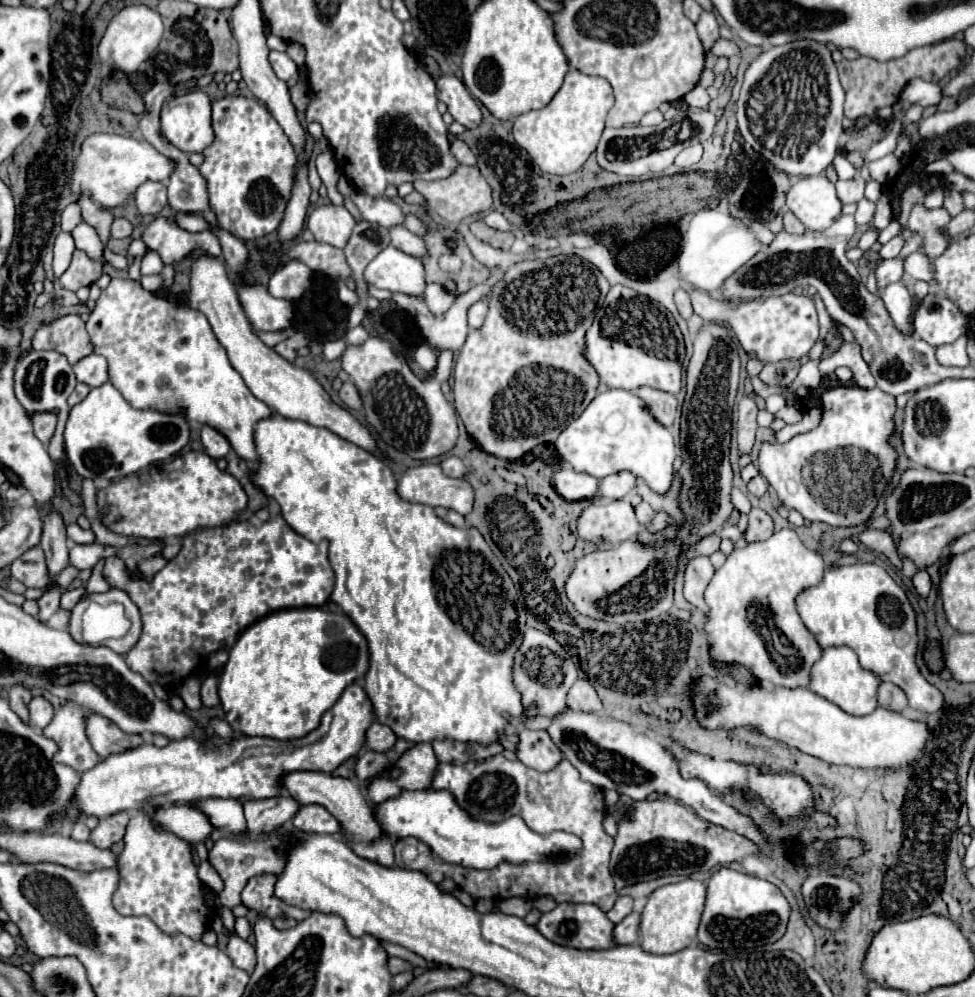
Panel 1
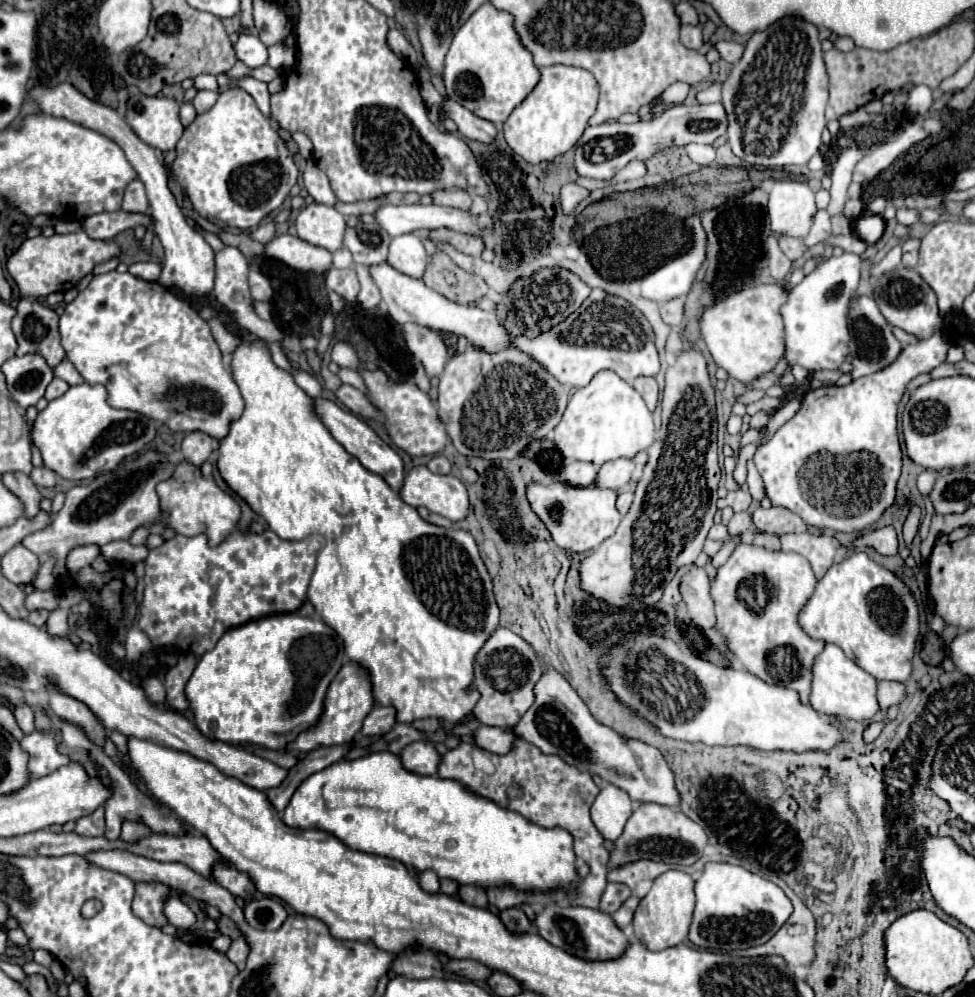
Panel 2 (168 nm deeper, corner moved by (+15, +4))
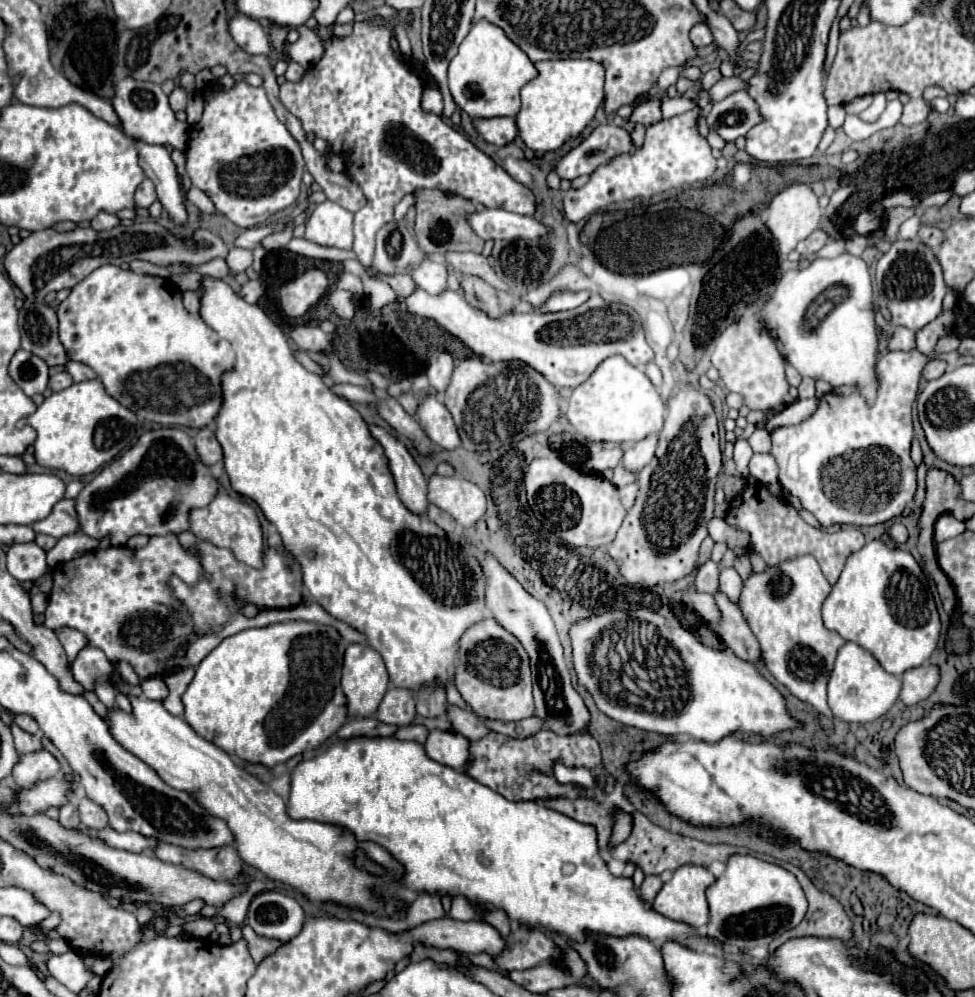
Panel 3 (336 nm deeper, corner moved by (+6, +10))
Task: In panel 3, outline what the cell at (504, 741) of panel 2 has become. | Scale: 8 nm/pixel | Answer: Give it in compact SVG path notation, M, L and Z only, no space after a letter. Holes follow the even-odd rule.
M449 706L447 718L451 720L453 728L459 734L463 734L467 740L481 740L489 732L487 726L481 722L481 718L477 718L473 712L461 710L457 706Z

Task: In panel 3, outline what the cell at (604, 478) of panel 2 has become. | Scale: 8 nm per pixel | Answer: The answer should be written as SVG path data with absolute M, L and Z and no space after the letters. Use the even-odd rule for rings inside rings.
M649 436L637 444L631 444L627 446L625 454L623 454L623 468L627 472L639 472L643 466L647 466L653 458L653 452L655 452L655 444L657 444L657 438L655 436Z

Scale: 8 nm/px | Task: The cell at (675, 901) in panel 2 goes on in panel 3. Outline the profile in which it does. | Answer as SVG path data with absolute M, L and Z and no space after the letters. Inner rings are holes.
M685 864L673 872L669 882L663 884L651 908L671 920L685 922L699 930L709 920L705 888L713 880L715 876L707 868Z

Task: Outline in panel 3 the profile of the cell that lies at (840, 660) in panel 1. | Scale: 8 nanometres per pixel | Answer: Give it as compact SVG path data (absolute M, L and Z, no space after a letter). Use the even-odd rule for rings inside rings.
M847 642L839 650L835 668L829 676L827 684L829 708L835 718L845 722L859 722L859 724L873 722L889 712L889 708L899 698L899 690L901 690L901 680L897 676L885 672L867 650L863 650L853 642Z

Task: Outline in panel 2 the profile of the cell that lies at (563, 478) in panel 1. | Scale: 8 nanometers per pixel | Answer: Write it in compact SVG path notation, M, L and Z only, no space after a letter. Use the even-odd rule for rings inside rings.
M572 462L572 464L566 464L556 474L556 480L572 484L572 486L590 486L590 484L594 484L596 474L598 474L598 470L596 470L594 464L590 464L590 462Z

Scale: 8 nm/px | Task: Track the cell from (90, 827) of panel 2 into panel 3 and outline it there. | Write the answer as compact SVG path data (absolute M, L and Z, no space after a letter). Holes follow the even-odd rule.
M83 798L79 802L79 816L83 826L87 828L105 828L107 826L107 814L101 806L97 806L91 798Z

